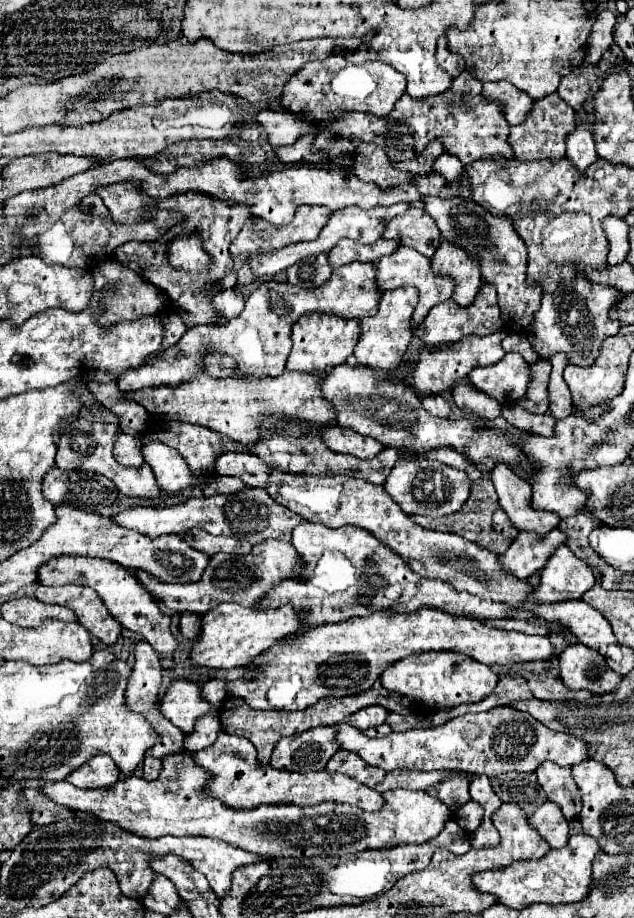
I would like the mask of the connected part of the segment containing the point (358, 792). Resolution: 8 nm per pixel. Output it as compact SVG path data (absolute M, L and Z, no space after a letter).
M220 732L218 740L196 754L192 754L196 764L200 764L208 774L214 774L214 780L208 784L206 794L212 798L222 800L226 806L238 810L250 810L260 804L298 804L298 806L312 806L318 802L346 802L358 806L362 810L374 812L382 808L382 794L362 786L358 780L340 774L340 772L288 772L276 770L270 764L262 766L258 762L257 750L246 738L238 738L226 732Z

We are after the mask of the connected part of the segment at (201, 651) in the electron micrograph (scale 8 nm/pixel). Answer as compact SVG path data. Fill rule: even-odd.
M218 604L214 610L202 616L202 632L190 650L190 662L194 666L206 666L214 670L232 670L248 666L258 654L266 652L276 640L298 630L300 616L292 606L254 610L238 604Z

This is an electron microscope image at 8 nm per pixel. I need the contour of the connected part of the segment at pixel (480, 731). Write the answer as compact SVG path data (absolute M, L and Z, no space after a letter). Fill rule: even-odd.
M498 706L492 708L488 712L480 712L480 714L466 714L466 716L458 716L442 726L432 726L432 728L416 728L416 730L408 730L402 734L388 734L382 738L368 738L364 736L360 730L356 730L354 726L350 726L348 722L340 722L338 724L338 744L354 754L358 754L360 758L364 758L366 764L378 766L386 772L396 770L396 768L406 768L406 770L462 770L474 776L498 776L504 772L534 772L542 762L552 760L558 766L574 766L582 760L588 758L586 752L586 744L580 742L578 738L570 736L570 734L562 734L562 732L552 732L550 728L546 728L542 722L536 722L528 712L518 712L510 706Z

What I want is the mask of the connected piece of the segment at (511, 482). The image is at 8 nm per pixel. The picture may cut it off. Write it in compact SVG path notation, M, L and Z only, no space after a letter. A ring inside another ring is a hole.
M496 464L496 468L490 472L490 478L496 486L500 508L508 514L520 532L546 534L558 526L558 514L540 512L530 506L532 486L526 480L518 478L506 464Z

